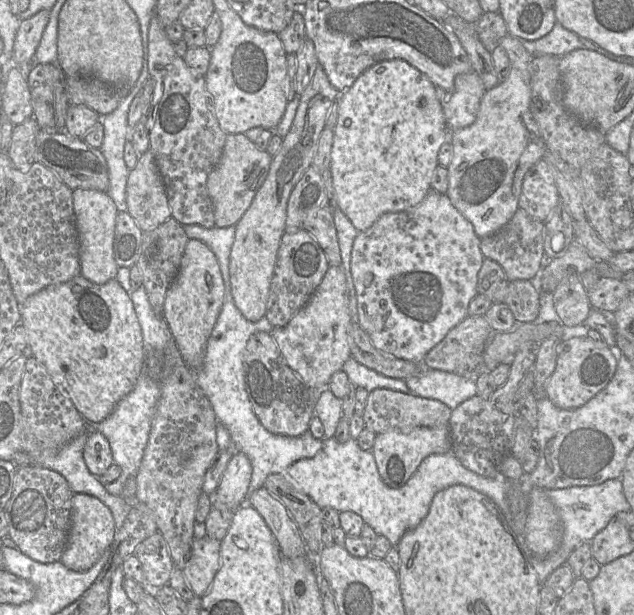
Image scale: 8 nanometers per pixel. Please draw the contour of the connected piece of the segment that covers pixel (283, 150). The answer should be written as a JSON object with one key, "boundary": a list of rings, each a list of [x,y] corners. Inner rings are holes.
{"boundary":[[[318,65],[308,89],[299,96],[299,105],[291,128],[283,138],[278,153],[272,159],[264,183],[235,226],[235,239],[229,262],[231,294],[236,307],[250,322],[257,322],[266,316],[278,249],[286,232],[288,200],[295,185],[313,163],[327,116],[340,94],[331,85],[324,69]]]}

